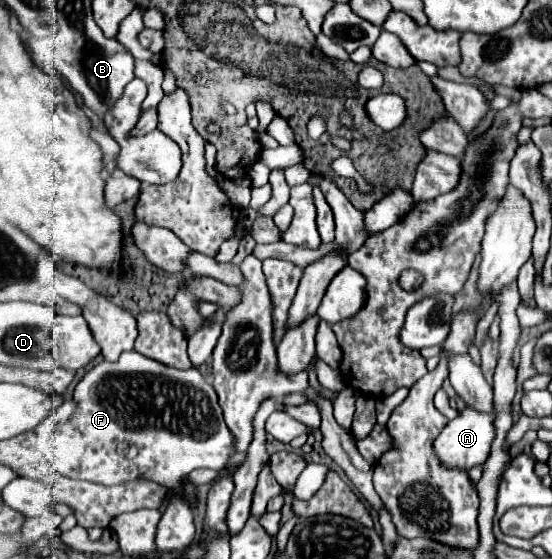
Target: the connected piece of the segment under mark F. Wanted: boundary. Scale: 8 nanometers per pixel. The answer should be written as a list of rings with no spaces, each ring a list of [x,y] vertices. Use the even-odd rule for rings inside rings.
[[[127,351],[127,353],[121,353],[121,357],[111,363],[111,361],[101,361],[99,365],[95,365],[75,387],[73,391],[73,401],[75,401],[75,411],[71,413],[67,425],[63,425],[61,429],[57,429],[53,435],[51,435],[51,451],[49,451],[49,463],[51,467],[69,477],[69,479],[83,479],[83,481],[93,481],[93,483],[101,483],[101,485],[121,485],[121,483],[127,483],[127,481],[133,481],[133,479],[149,479],[149,481],[155,481],[167,489],[179,489],[183,485],[183,479],[193,471],[193,469],[199,469],[199,467],[205,467],[205,469],[213,469],[213,471],[221,471],[225,465],[227,465],[227,459],[229,455],[235,451],[233,449],[233,435],[229,433],[225,421],[223,421],[223,413],[221,413],[221,407],[217,403],[217,393],[213,389],[213,385],[201,375],[199,369],[195,367],[189,367],[189,369],[175,369],[175,367],[167,367],[155,359],[149,359],[149,357],[143,357],[141,353],[137,351]]]

